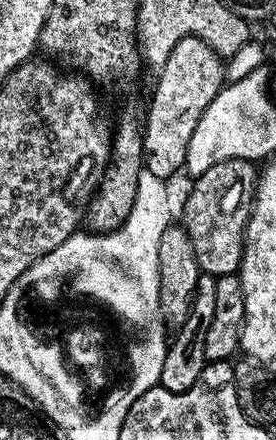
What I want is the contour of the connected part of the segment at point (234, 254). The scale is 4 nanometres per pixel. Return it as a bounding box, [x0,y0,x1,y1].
[185,159,259,277]

